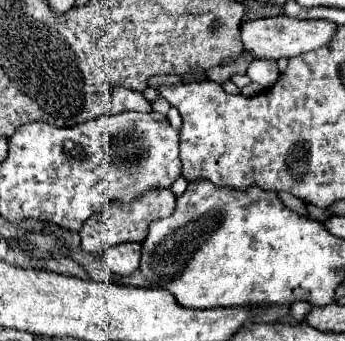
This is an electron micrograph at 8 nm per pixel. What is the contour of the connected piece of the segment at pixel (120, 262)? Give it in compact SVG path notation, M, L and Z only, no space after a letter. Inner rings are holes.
M119 243L101 255L101 265L113 273L129 273L139 267L141 243Z

